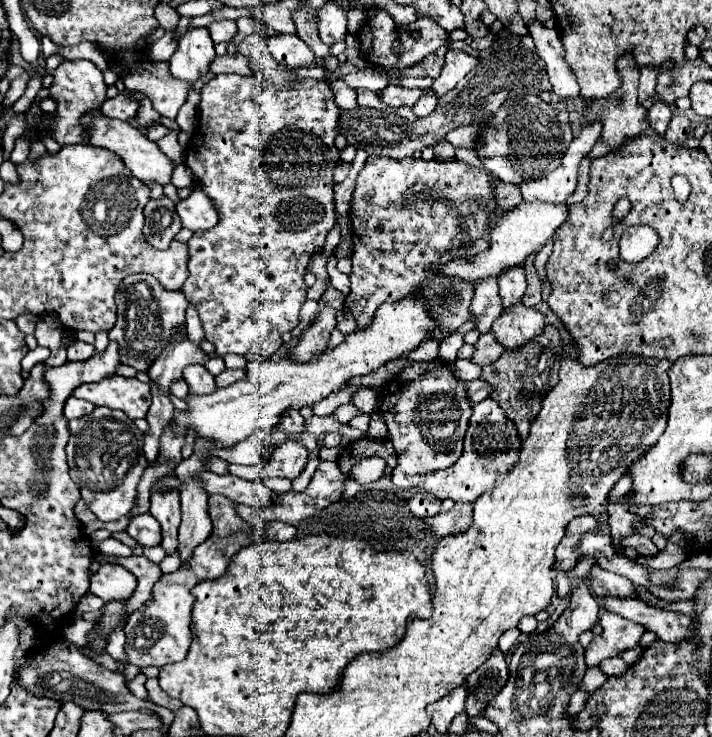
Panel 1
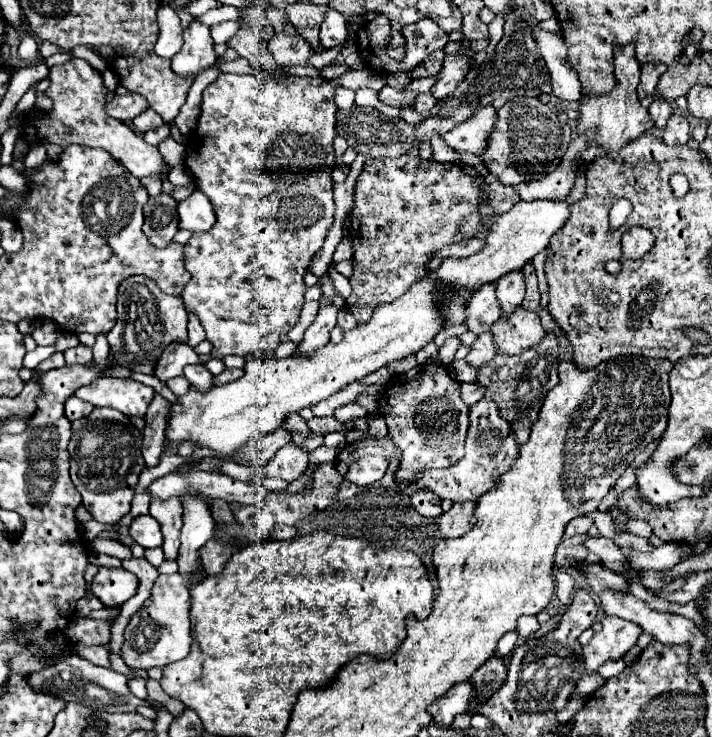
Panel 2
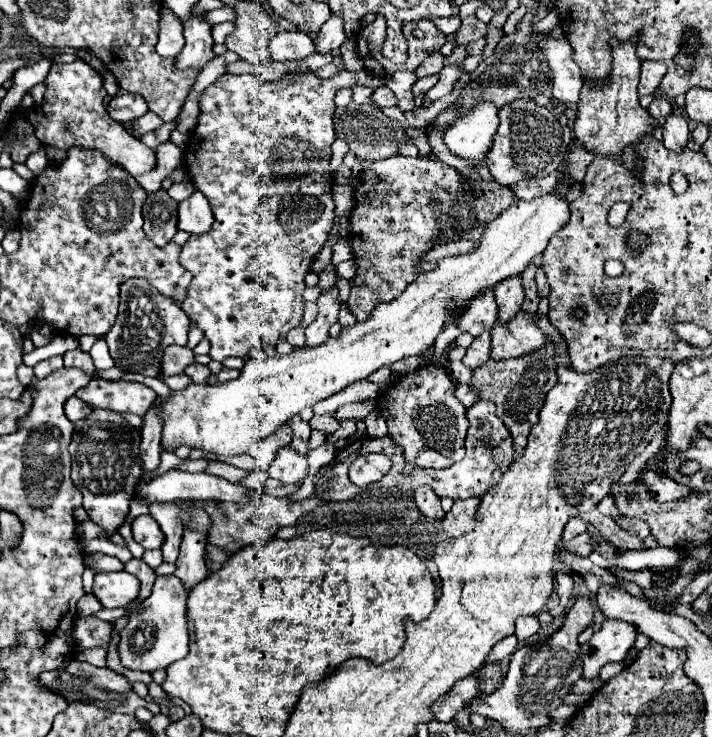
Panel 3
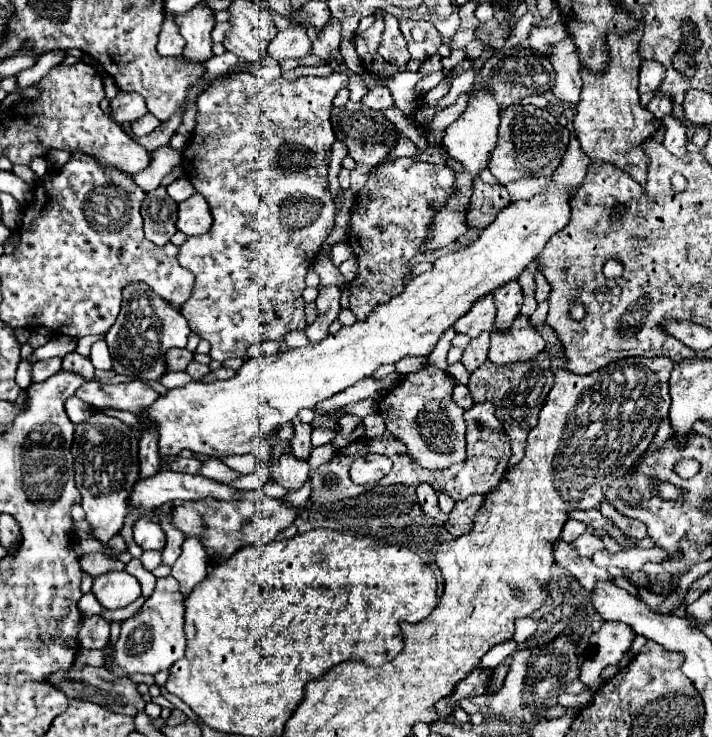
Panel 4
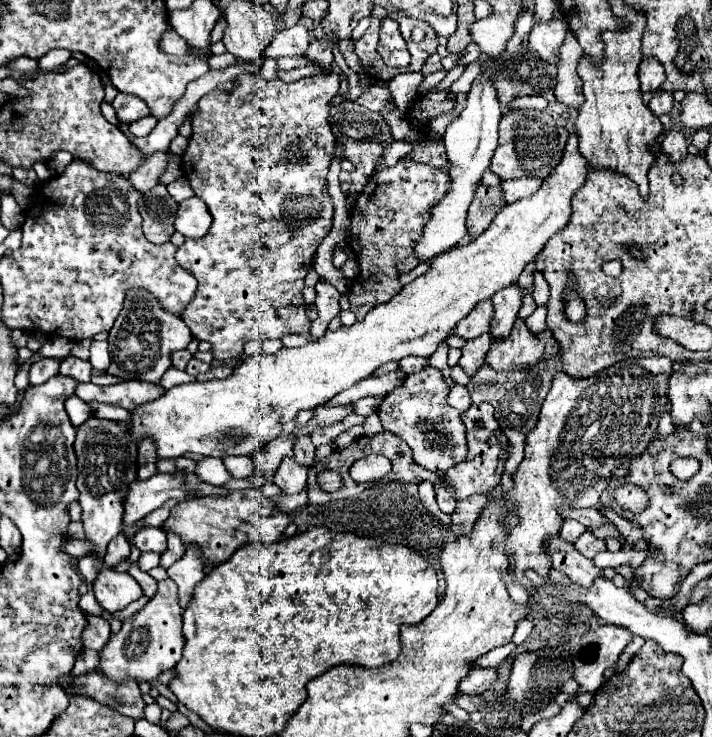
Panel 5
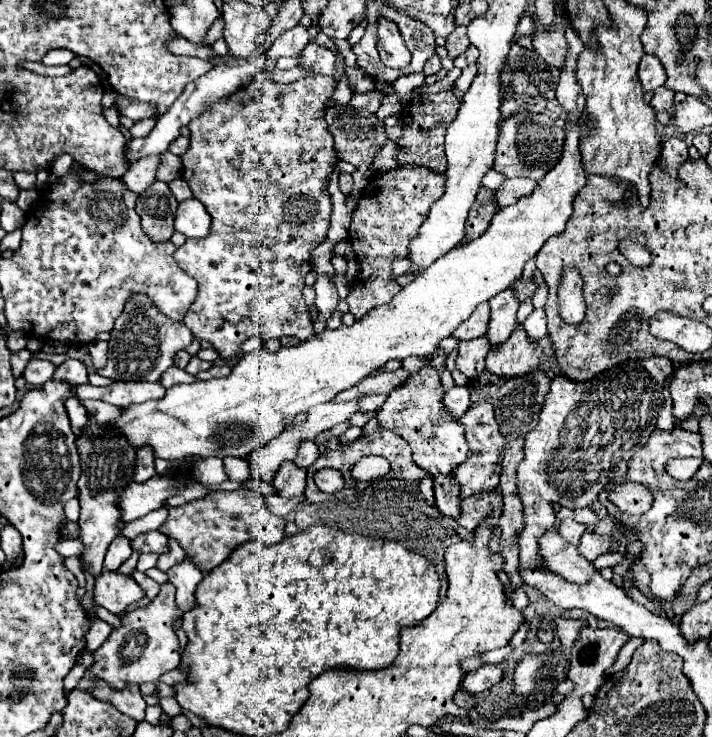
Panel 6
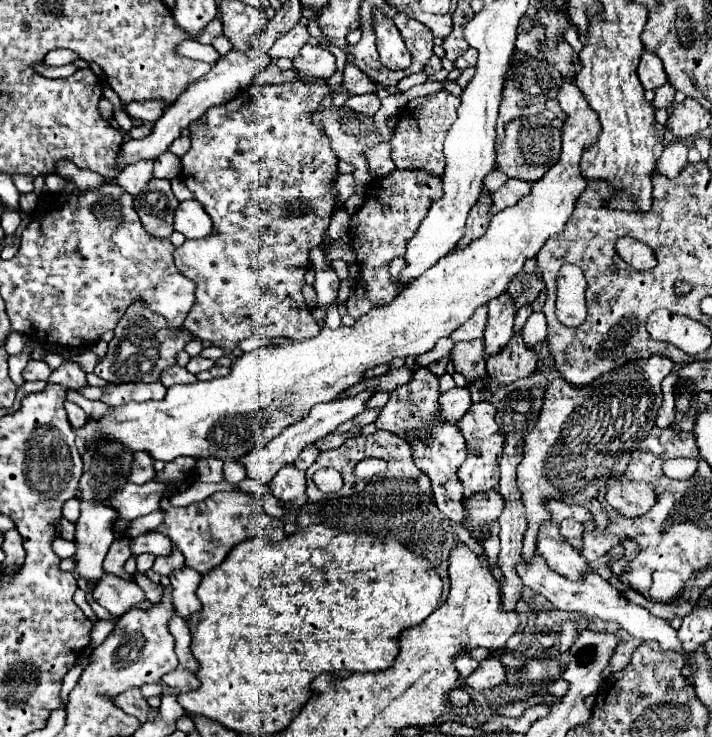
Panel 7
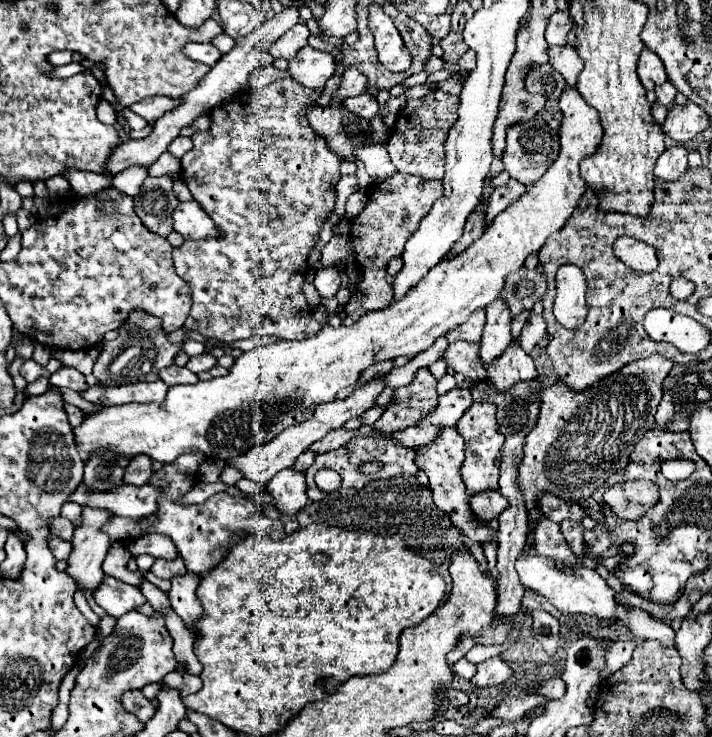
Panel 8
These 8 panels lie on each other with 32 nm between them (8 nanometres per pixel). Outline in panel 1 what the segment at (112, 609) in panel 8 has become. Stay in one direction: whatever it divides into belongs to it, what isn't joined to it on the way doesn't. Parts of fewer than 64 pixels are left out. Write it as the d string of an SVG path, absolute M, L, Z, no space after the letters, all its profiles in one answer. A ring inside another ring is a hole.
M102 564L90 578L90 592L104 602L128 600L136 588L136 576L122 566Z

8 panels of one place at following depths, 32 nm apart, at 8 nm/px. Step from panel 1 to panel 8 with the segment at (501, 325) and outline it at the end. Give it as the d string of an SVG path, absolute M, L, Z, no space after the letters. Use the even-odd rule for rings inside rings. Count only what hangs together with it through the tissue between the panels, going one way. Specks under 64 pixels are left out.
M510 344L508 352L488 368L488 380L498 392L506 392L518 382L534 380L538 376L532 356L528 356L518 344Z

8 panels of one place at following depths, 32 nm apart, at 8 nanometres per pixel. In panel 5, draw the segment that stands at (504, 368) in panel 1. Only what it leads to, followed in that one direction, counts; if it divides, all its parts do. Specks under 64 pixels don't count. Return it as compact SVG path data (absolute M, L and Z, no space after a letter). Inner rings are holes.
M540 360L540 364L536 364L536 368L528 368L528 372L492 372L486 364L480 372L476 372L476 376L470 378L468 382L468 390L472 394L472 402L488 402L494 406L494 416L500 424L500 430L504 432L504 436L508 438L508 458L504 462L504 472L502 472L502 490L510 492L512 490L512 474L516 472L518 464L524 458L524 440L528 436L528 432L536 426L538 422L538 412L544 404L544 398L550 390L552 384L552 374L542 372L544 362Z

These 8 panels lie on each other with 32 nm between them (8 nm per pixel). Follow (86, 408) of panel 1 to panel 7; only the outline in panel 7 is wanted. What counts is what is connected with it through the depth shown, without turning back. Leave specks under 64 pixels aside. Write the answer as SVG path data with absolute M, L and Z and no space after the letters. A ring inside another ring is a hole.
M64 402L64 408L68 412L68 420L70 420L70 424L72 424L74 430L80 428L80 424L84 424L84 420L88 420L88 416L84 414L84 410L80 406L76 406L72 402Z

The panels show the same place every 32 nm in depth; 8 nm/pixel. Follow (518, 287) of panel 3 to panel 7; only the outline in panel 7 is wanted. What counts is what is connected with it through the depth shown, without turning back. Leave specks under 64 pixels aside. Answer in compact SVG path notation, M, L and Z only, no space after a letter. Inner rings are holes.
M500 294L488 304L488 324L484 328L484 358L498 354L512 338L516 308L506 294Z

